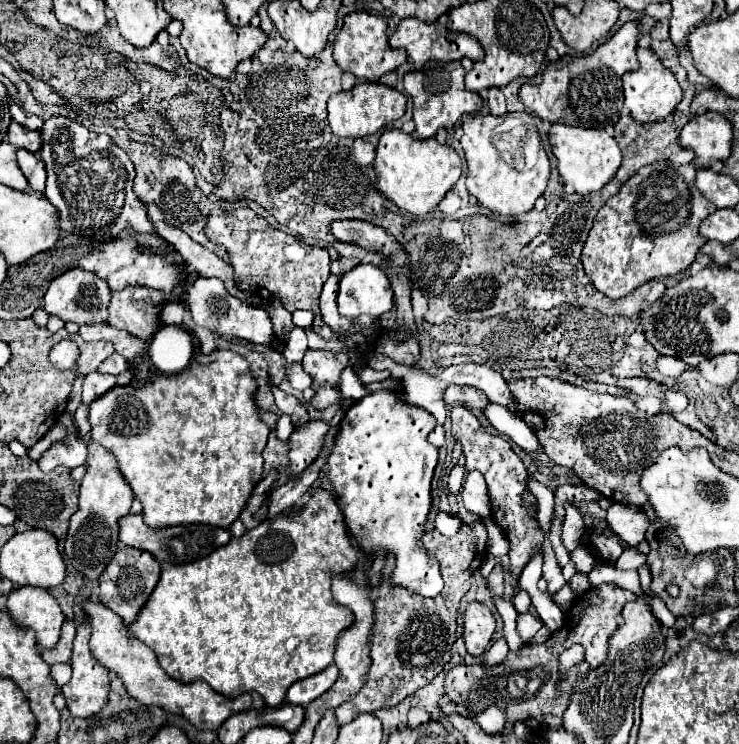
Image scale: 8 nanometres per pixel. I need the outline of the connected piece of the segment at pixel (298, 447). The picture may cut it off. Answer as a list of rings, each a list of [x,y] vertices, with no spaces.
[[[309,421],[303,427],[293,429],[289,437],[288,475],[298,475],[321,455],[327,433],[329,425],[325,421]]]

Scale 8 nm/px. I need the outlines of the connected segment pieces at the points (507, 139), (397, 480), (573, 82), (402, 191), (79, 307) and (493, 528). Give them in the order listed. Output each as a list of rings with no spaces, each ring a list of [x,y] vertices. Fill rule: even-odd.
[[[507,113],[503,117],[495,115],[467,115],[461,123],[463,137],[461,147],[467,161],[467,189],[477,197],[479,205],[487,207],[499,215],[521,215],[533,209],[535,201],[543,195],[549,181],[549,157],[539,139],[537,125],[529,113]]]
[[[375,391],[349,407],[327,459],[335,501],[357,547],[371,559],[391,553],[395,565],[389,583],[423,597],[437,597],[443,589],[441,569],[421,543],[431,511],[431,479],[439,459],[437,447],[427,441],[433,427],[435,417],[425,409],[401,403],[395,391]]]
[[[637,21],[625,23],[607,43],[599,45],[591,55],[571,57],[563,55],[549,63],[543,71],[541,85],[523,85],[519,89],[521,103],[537,117],[549,123],[565,123],[577,127],[609,127],[615,125],[623,111],[621,77],[627,71],[637,71]]]
[[[387,129],[375,149],[373,169],[377,175],[375,187],[383,197],[393,201],[399,209],[425,215],[439,205],[461,177],[461,159],[453,147],[441,145],[437,139],[415,139],[401,129]]]
[[[79,267],[75,269],[69,269],[65,271],[63,275],[59,275],[57,279],[51,281],[45,297],[43,297],[43,309],[49,313],[49,315],[55,315],[63,321],[73,321],[77,325],[91,325],[91,323],[107,323],[107,317],[109,317],[109,297],[111,297],[111,291],[109,291],[109,285],[107,281],[99,279],[97,275],[93,273],[87,273]]]
[[[491,517],[481,520],[488,532],[487,550],[493,553],[495,557],[505,557],[509,553],[509,541],[505,537],[505,533],[495,525],[495,521]]]

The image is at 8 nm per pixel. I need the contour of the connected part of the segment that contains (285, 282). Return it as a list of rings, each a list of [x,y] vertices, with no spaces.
[[[239,207],[239,209],[231,209],[231,211],[223,211],[219,215],[211,215],[209,217],[209,223],[205,227],[205,235],[215,243],[215,245],[221,245],[227,255],[229,255],[229,261],[235,269],[235,283],[239,285],[241,283],[241,289],[243,289],[243,281],[251,283],[257,291],[267,291],[271,297],[277,297],[285,309],[290,313],[297,309],[311,309],[315,311],[315,319],[313,322],[313,328],[315,332],[325,339],[333,339],[333,331],[323,323],[319,308],[319,298],[321,295],[321,289],[323,289],[323,283],[327,281],[329,277],[329,253],[327,249],[321,249],[317,245],[307,245],[305,241],[299,241],[295,237],[291,237],[289,233],[283,233],[283,231],[277,231],[273,229],[263,217],[259,217],[255,211],[247,209],[247,207]]]

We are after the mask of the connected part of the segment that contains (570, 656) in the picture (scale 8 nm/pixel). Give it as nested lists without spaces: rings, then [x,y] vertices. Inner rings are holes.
[[[571,647],[561,653],[561,671],[567,671],[569,667],[577,665],[583,661],[583,649],[581,647]]]

